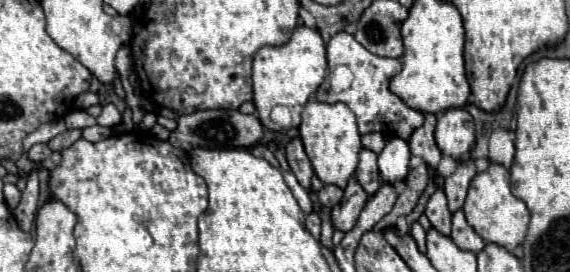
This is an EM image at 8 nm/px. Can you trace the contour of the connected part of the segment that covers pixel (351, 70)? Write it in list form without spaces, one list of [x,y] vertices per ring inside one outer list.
[[[338,32],[330,38],[328,46],[328,74],[320,88],[316,90],[316,100],[326,104],[346,104],[358,122],[360,134],[380,132],[384,138],[400,136],[410,140],[412,132],[424,124],[424,114],[408,108],[398,96],[388,90],[388,82],[394,74],[400,72],[402,64],[396,58],[380,58],[368,52],[362,44],[354,40],[348,32]]]

